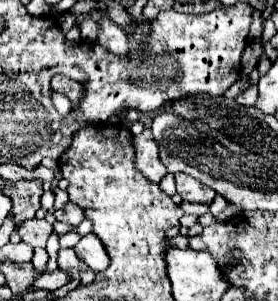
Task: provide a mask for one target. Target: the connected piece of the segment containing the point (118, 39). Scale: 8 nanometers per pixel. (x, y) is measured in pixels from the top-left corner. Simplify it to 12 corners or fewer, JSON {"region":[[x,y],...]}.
{"region":[[100,18],[98,44],[114,56],[130,52],[126,32]]}

